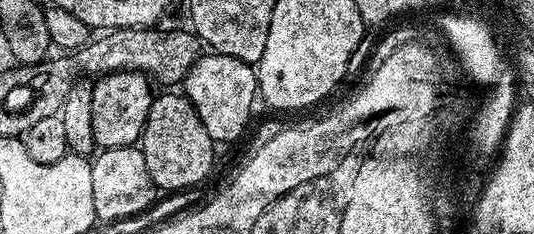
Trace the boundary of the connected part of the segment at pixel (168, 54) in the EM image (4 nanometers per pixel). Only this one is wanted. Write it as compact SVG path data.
M115 28L109 34L103 35L106 36L103 40L95 39L89 46L81 49L82 64L93 74L127 70L141 72L151 81L159 80L162 84L185 81L186 71L200 55L200 41L190 30L161 32L159 28Z

